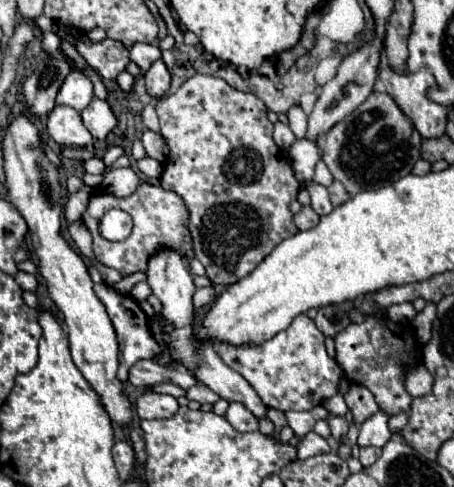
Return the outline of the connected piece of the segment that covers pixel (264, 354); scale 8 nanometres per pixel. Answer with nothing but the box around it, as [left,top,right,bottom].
[216,314,344,412]

